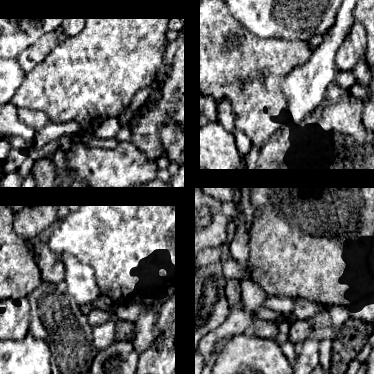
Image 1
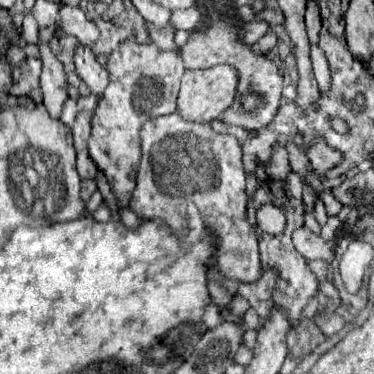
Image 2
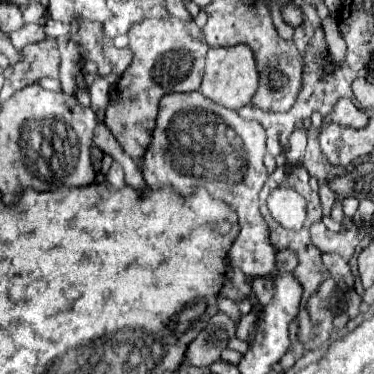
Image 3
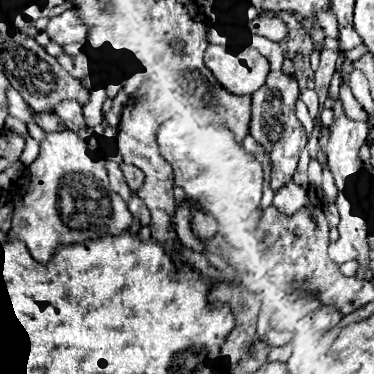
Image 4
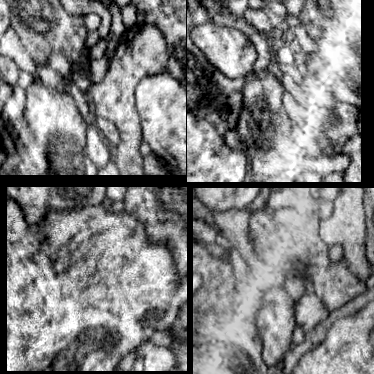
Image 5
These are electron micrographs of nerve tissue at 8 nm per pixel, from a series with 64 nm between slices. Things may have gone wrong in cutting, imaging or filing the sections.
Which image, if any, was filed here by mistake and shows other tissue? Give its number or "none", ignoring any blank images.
1

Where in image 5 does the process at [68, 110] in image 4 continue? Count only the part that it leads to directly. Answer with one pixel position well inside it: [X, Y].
[61, 66]

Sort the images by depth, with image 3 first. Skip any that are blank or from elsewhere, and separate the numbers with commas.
3, 2, 4, 5

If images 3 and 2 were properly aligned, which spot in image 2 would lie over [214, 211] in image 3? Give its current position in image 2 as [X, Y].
[203, 227]

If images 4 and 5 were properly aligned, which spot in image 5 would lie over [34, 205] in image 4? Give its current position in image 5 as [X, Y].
[18, 156]

